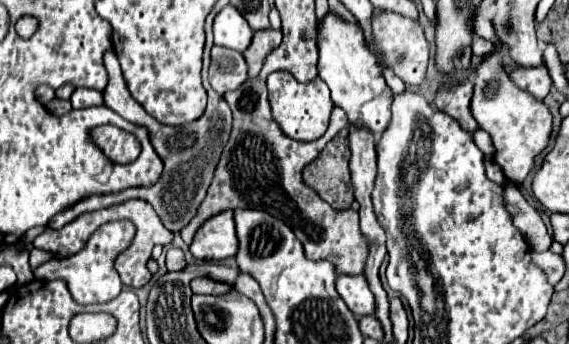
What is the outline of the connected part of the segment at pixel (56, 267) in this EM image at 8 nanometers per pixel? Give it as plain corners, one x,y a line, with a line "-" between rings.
127,220
107,222
89,238
87,246
81,252
63,260
49,260
41,264
33,270
33,276
39,280
63,280
69,286
69,292
77,304
109,302
121,292
121,280
117,270
113,268
113,258
129,246
133,232
135,228

